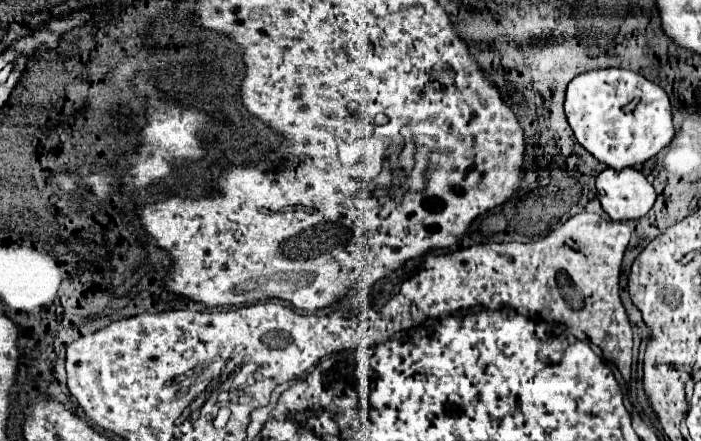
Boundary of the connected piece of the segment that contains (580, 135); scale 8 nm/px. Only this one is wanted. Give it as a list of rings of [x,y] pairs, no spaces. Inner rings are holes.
[[[607,68],[576,76],[566,88],[564,110],[576,140],[614,170],[646,162],[674,138],[666,92],[632,70]]]

